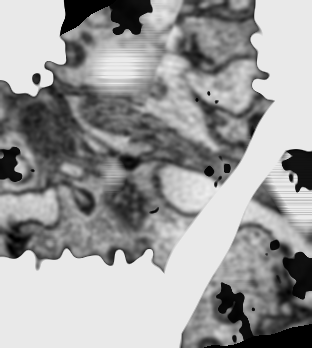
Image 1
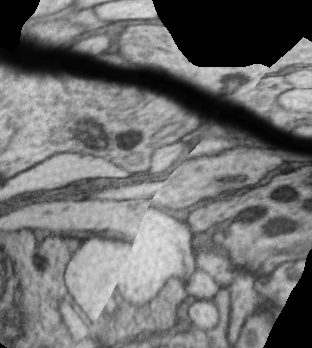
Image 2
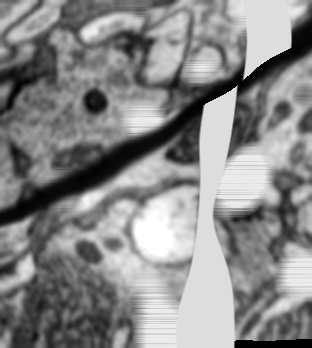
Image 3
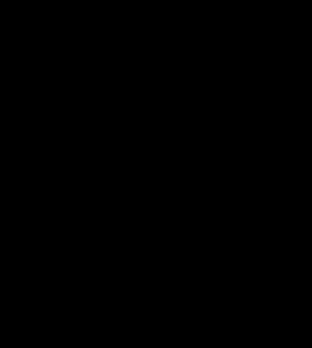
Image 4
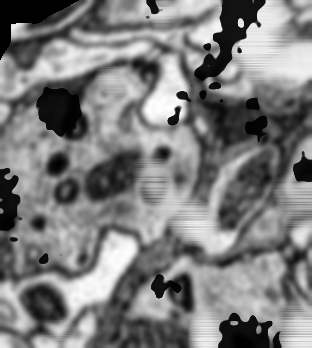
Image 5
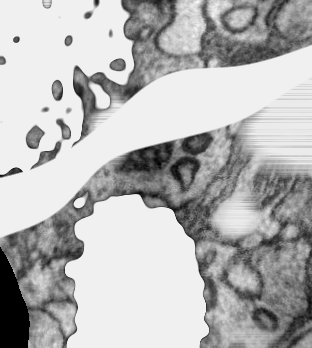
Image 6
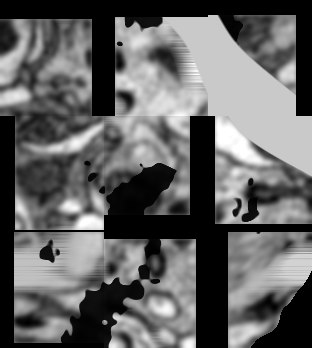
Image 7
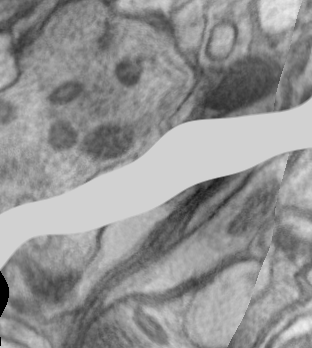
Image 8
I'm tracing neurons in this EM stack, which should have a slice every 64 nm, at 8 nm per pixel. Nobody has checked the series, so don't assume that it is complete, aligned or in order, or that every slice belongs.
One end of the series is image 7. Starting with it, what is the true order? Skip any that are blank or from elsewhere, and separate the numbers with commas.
7, 5, 6, 1, 3, 8, 2

